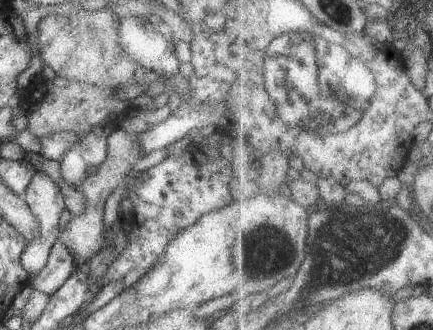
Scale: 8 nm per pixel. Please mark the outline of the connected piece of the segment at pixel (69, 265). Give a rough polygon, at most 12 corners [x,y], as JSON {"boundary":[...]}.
{"boundary":[[61,240],[53,244],[47,265],[29,284],[53,295],[77,264]]}

